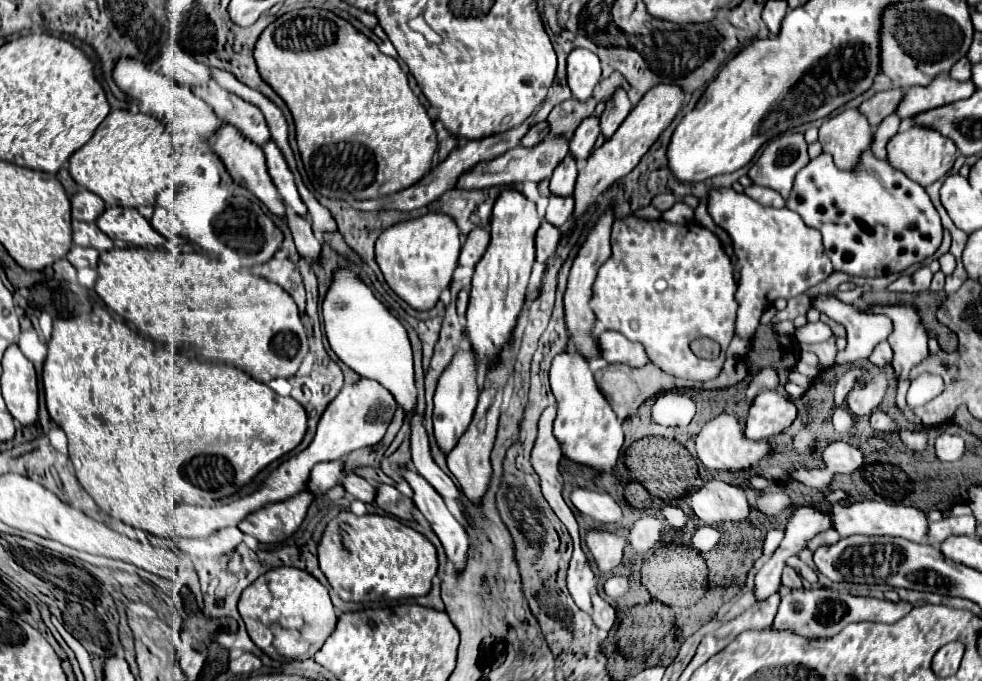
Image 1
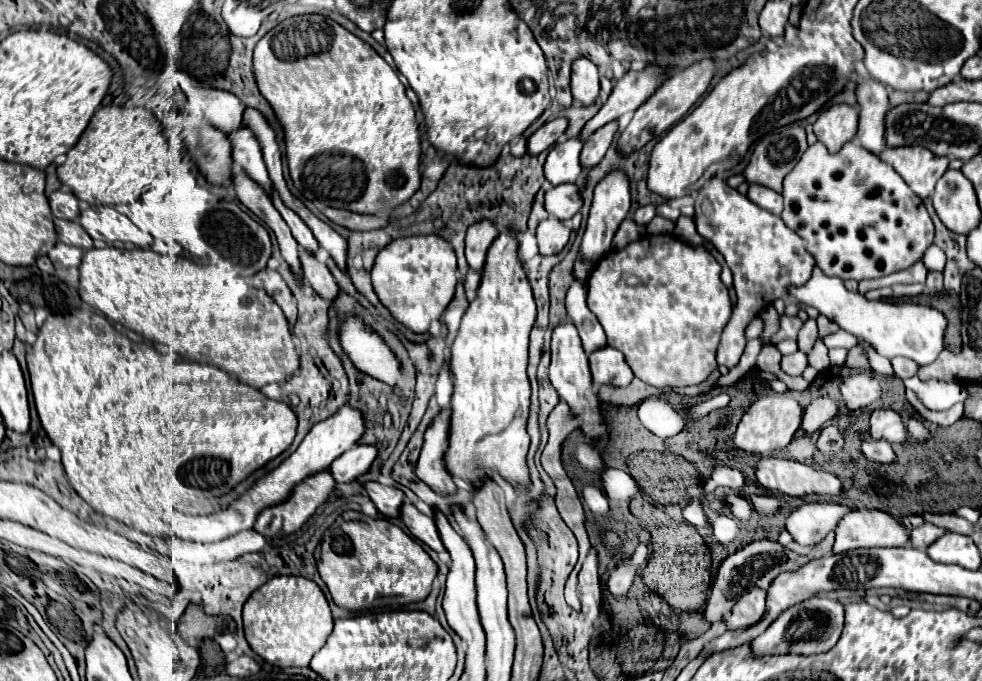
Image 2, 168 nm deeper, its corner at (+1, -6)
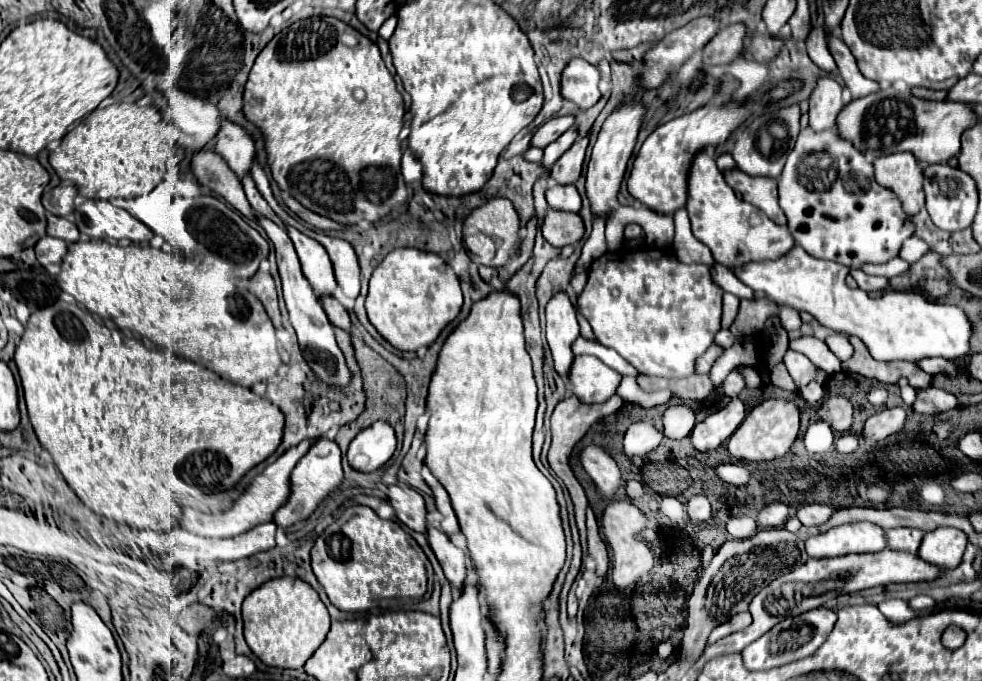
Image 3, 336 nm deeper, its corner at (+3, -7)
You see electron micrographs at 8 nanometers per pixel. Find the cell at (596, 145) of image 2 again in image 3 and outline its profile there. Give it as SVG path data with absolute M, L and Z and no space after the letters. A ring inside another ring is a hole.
M588 136L576 140L576 142L572 144L572 148L552 166L550 176L552 176L558 184L574 184L574 182L580 178L582 166L584 166L584 158L586 158L588 142L590 142Z

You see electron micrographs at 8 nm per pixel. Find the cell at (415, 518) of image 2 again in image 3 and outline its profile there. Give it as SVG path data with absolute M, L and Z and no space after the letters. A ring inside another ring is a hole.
M428 526L426 538L428 538L428 544L430 544L432 552L436 554L446 578L452 582L452 586L456 590L460 590L466 580L466 574L468 574L468 564L466 564L464 552L460 548L456 548L450 542L450 538L446 538L446 534L442 534L442 530L438 530L434 526Z

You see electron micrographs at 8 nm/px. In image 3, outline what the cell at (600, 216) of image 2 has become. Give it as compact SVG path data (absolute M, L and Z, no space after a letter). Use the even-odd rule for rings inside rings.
M638 102L624 104L606 118L606 122L598 134L598 140L592 148L592 156L590 156L590 164L588 164L588 174L586 174L586 194L592 204L594 218L608 220L612 216L610 202L618 200L618 192L620 192L634 144L636 144L636 136L638 136L642 118L644 118L644 108Z

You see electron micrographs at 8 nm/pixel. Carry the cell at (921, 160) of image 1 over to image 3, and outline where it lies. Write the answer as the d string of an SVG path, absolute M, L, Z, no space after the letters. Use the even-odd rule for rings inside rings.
M896 152L874 160L874 176L880 186L894 190L900 196L904 210L914 216L924 206L922 166L908 152Z

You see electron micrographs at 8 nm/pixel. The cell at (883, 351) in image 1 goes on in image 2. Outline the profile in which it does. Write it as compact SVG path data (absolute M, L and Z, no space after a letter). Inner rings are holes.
M894 357L892 367L894 367L894 371L896 371L896 375L900 379L914 377L918 373L918 369L920 369L920 365L916 365L912 359L906 359L906 357Z

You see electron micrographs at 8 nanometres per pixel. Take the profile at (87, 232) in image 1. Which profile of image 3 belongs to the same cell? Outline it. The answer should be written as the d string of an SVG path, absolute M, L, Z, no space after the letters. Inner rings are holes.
M48 216L48 236L54 236L54 238L62 238L64 242L68 244L74 244L78 242L80 238L80 232L76 228L74 222L66 220L66 218L58 218L58 216Z

